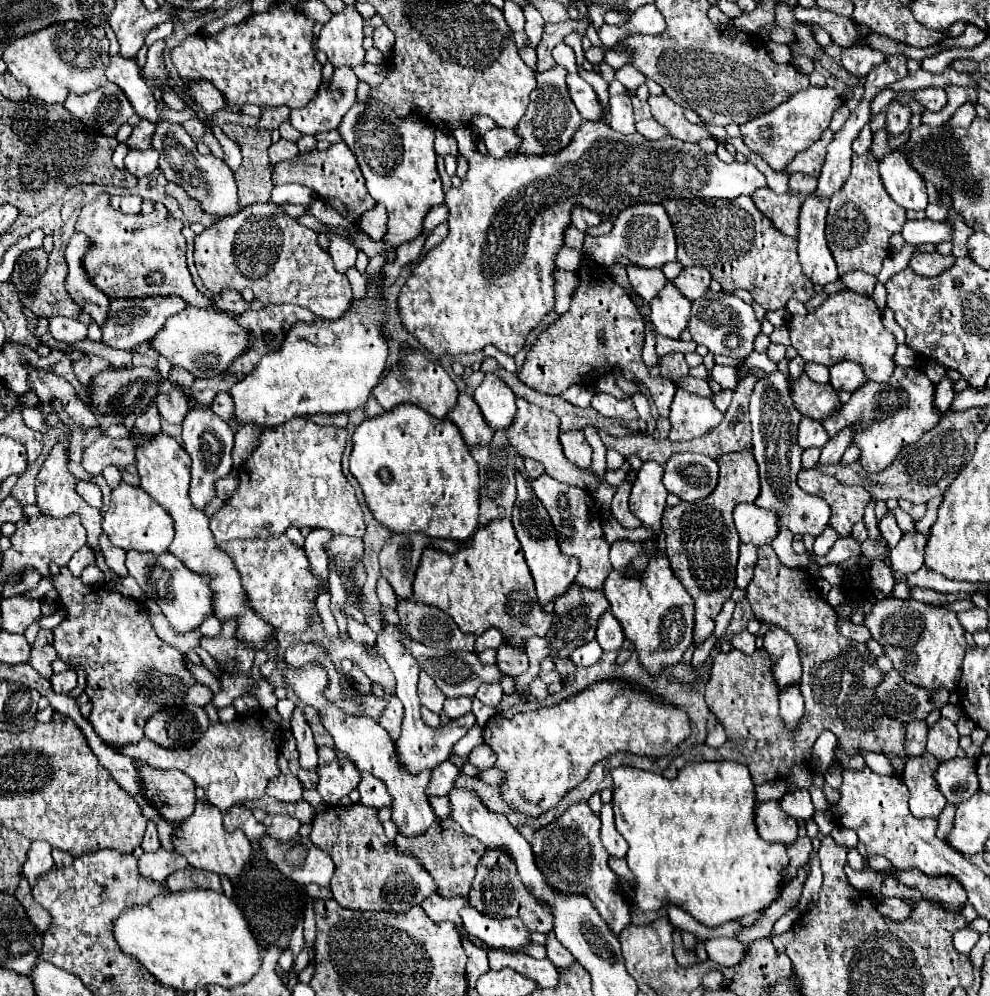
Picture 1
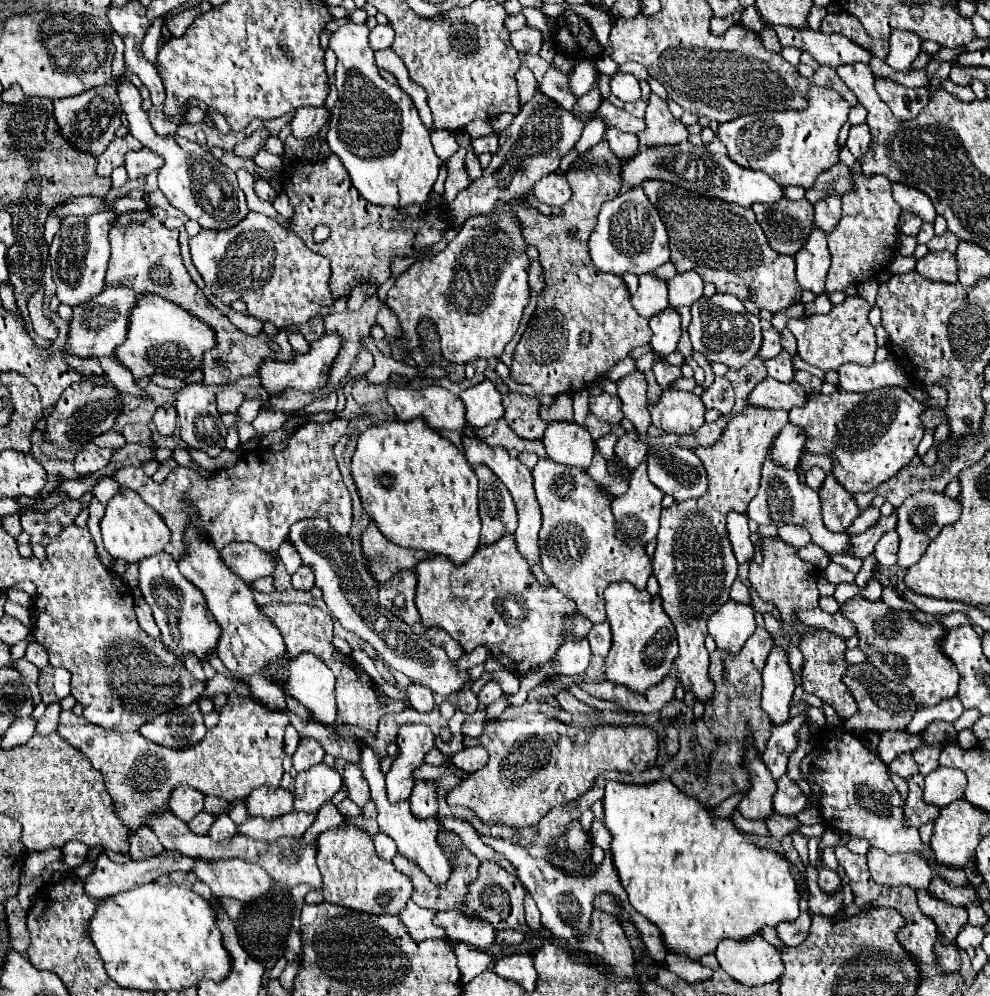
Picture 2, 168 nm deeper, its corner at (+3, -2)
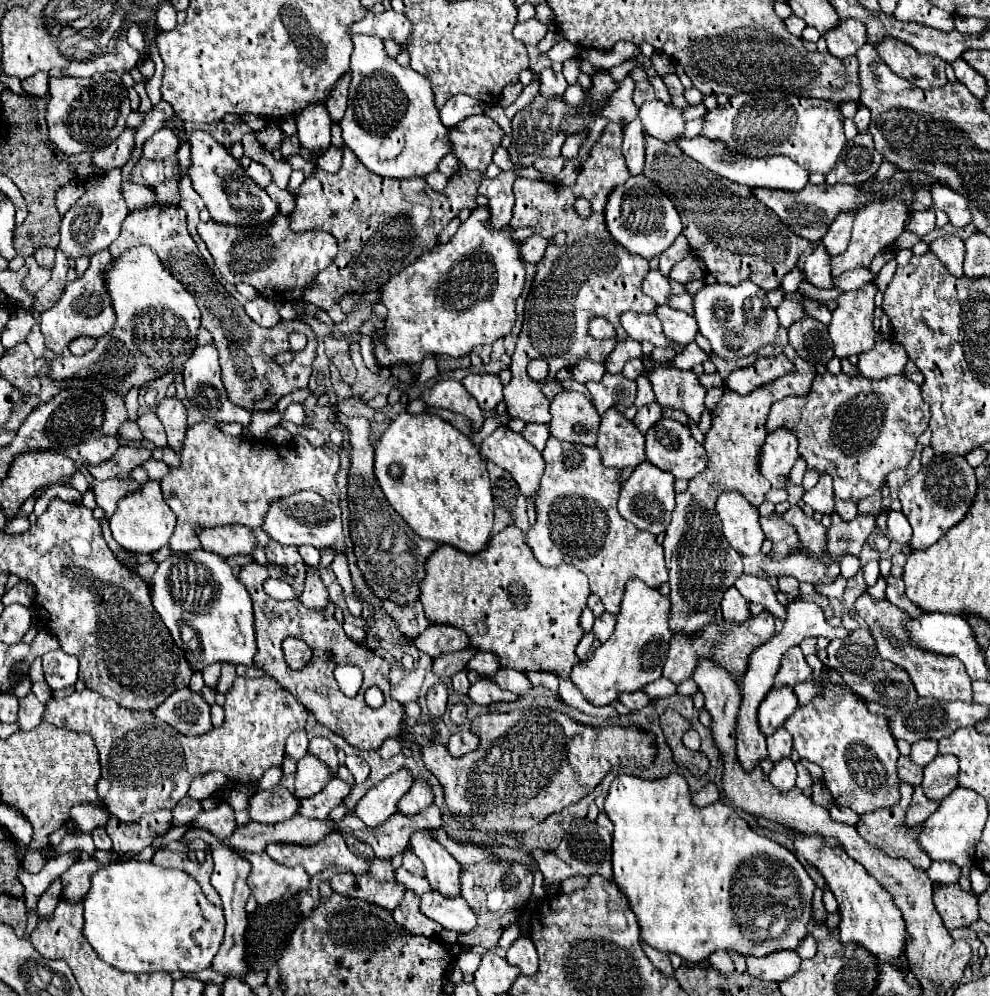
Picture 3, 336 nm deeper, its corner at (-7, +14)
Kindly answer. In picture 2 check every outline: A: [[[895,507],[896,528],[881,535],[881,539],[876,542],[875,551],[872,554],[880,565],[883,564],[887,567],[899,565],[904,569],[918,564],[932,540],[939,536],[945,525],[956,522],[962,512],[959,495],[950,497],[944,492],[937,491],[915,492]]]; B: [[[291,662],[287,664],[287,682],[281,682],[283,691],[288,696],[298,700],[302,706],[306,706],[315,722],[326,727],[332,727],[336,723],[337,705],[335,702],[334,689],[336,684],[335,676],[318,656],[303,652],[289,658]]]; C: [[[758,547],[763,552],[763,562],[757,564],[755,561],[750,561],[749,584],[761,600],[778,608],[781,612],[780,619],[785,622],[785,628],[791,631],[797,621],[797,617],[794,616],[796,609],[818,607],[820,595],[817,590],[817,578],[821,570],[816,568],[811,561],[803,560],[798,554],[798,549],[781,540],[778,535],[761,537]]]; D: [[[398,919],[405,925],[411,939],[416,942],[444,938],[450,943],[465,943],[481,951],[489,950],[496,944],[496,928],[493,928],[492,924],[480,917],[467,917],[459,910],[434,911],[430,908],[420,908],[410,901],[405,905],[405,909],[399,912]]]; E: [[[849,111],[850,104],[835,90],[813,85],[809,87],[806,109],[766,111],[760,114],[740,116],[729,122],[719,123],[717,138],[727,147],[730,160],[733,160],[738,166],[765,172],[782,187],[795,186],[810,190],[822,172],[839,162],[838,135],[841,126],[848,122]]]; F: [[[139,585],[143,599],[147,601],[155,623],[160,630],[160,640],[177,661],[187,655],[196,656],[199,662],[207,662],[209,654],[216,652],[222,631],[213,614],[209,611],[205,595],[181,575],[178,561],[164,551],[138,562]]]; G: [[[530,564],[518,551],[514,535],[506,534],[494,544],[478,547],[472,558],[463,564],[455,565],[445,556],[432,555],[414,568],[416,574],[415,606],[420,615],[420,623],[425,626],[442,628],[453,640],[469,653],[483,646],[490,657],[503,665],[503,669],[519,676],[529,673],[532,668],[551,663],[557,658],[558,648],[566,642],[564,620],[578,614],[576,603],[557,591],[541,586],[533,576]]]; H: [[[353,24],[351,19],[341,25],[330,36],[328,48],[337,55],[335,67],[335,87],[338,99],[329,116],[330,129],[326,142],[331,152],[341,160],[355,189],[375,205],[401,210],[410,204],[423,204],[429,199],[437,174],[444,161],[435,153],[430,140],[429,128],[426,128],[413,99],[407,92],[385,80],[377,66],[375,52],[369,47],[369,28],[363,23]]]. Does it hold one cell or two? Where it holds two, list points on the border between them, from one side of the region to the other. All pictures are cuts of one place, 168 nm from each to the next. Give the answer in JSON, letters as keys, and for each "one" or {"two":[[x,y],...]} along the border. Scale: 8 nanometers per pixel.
{"A":{"two":[[895,529],[899,538],[896,564]]},"B":"one","C":"one","D":{"two":[[436,911],[432,922],[444,932],[444,937]]},"E":"one","F":"one","G":"one","H":"one"}

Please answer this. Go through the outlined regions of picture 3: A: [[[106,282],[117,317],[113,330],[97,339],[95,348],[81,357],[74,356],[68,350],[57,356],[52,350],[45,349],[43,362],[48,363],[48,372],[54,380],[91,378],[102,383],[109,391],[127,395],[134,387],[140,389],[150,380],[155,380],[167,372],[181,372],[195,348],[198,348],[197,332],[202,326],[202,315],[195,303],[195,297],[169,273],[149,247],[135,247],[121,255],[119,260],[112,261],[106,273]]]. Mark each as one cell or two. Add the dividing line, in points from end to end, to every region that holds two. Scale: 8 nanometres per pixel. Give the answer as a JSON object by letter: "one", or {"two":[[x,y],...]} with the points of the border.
{"A":"one"}

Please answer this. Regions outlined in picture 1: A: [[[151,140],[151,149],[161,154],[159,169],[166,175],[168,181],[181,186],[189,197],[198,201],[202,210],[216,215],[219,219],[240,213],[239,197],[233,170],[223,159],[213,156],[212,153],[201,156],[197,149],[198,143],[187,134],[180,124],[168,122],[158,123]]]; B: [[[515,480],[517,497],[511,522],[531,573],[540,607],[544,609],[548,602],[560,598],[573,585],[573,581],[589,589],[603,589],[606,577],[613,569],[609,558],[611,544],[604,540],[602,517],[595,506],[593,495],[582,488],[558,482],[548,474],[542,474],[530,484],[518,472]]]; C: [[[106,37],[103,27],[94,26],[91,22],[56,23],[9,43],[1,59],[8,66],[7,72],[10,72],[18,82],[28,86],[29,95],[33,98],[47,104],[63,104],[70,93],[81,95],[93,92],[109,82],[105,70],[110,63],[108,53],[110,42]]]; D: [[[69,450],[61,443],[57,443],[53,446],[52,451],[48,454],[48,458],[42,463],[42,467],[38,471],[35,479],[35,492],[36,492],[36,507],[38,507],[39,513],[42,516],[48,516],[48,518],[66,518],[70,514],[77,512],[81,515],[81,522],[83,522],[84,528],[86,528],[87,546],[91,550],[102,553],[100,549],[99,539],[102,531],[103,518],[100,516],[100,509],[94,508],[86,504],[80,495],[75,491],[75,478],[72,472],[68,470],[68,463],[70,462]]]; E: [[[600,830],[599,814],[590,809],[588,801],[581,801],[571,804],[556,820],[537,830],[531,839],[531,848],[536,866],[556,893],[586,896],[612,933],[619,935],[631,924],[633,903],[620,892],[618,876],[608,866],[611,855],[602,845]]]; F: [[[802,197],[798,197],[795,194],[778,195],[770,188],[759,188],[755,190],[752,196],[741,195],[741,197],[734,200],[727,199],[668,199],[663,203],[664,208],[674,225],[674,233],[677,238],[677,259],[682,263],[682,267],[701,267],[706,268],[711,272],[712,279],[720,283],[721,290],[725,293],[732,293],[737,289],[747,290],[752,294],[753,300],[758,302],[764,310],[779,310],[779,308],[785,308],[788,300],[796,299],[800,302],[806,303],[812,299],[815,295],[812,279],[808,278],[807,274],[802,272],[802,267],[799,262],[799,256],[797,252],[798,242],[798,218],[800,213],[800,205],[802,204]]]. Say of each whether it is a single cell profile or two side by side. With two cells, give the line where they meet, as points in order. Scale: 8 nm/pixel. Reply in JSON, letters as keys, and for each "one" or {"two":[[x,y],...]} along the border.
{"A":"one","B":{"two":[[531,484],[531,490],[547,511],[559,549],[578,558],[579,570],[575,580]]},"C":"one","D":"one","E":"one","F":{"two":[[751,196],[754,205],[781,232],[796,237]]}}

